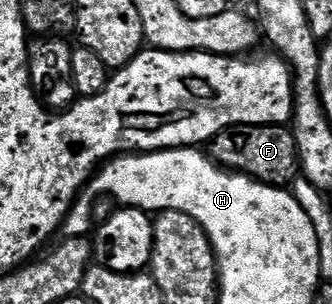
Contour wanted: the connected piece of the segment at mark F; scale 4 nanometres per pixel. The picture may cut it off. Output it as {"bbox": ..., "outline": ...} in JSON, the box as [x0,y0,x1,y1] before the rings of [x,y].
{"bbox":[207,126,299,187],"outline":[[[229,126],[220,130],[213,141],[208,143],[207,153],[218,166],[239,174],[246,174],[257,182],[266,182],[268,186],[288,187],[293,179],[298,177],[299,163],[297,160],[297,145],[293,139],[292,129],[283,126]]]}

